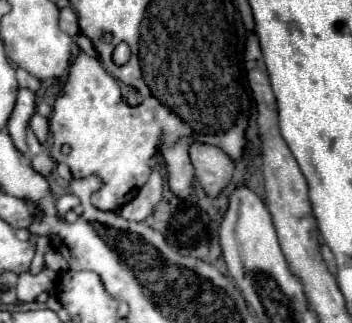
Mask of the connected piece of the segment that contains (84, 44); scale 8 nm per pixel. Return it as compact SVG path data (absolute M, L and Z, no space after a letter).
M79 33L79 35L75 37L75 43L77 43L77 47L79 47L83 53L87 53L89 57L95 57L95 59L99 59L99 53L97 53L97 49L93 47L91 39L87 39L83 33Z

